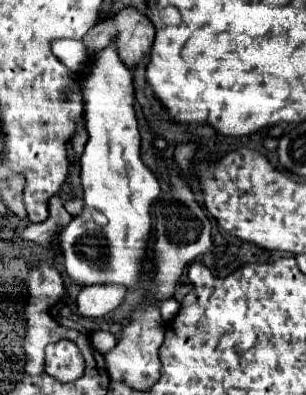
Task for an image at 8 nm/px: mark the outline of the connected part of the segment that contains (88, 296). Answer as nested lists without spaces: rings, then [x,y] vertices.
[[[89,285],[83,287],[77,297],[77,307],[83,317],[103,317],[125,297],[125,287],[117,285]]]

